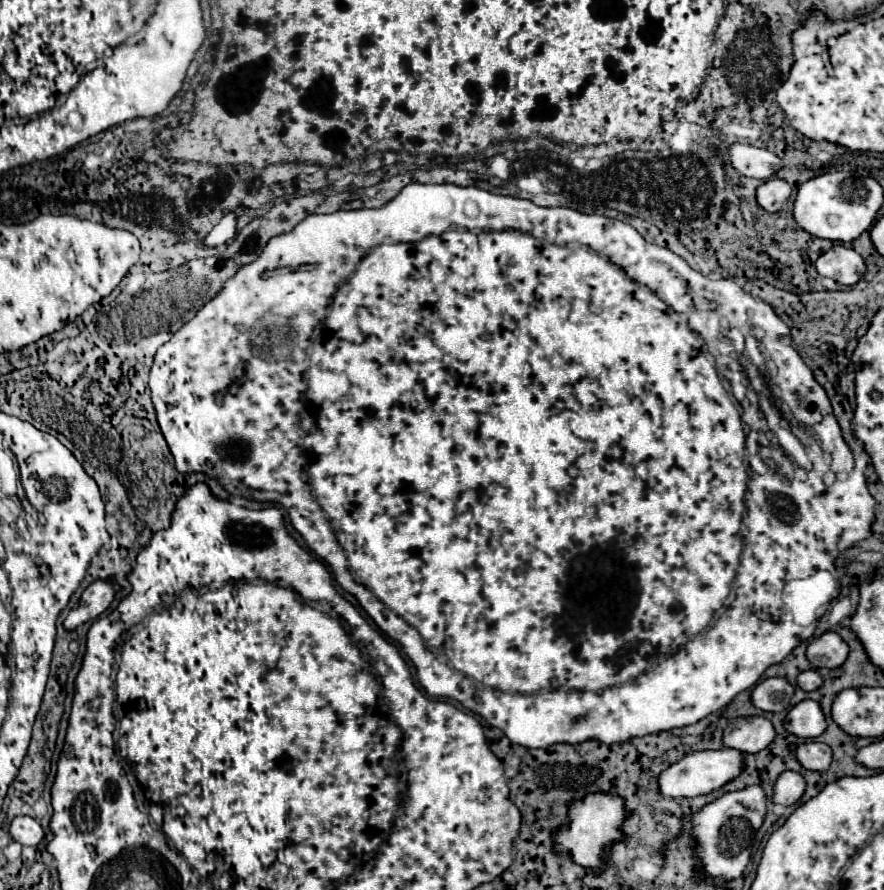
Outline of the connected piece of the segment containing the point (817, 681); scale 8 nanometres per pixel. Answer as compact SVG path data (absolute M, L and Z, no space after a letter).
M809 669L809 671L803 671L799 677L797 677L797 685L803 689L803 691L815 691L823 685L821 681L821 675L815 671L815 669Z

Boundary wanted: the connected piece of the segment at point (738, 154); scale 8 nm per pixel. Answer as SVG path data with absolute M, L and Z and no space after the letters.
M735 143L731 145L731 165L745 177L765 181L781 169L781 159L769 149Z

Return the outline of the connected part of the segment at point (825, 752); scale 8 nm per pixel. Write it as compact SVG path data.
M811 741L811 743L803 743L797 747L797 759L805 769L827 771L833 759L833 751L825 743Z

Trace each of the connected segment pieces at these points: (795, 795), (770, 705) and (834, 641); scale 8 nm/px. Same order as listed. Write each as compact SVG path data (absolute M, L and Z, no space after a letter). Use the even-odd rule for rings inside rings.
M783 771L775 783L773 801L781 805L793 805L801 799L805 791L805 779L797 771Z
M771 677L771 679L761 681L755 687L751 699L757 709L775 713L775 711L785 711L789 707L793 693L795 693L795 687L787 679Z
M833 631L823 633L807 647L807 659L815 669L841 667L849 655L849 645Z

